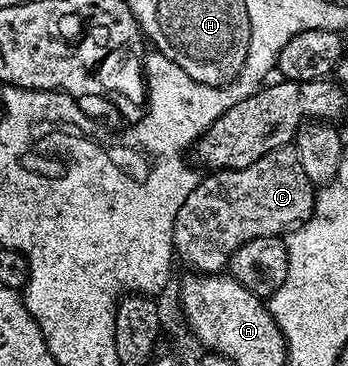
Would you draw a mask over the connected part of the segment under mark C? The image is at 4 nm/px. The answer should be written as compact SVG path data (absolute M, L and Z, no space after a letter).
M292 147L268 151L256 163L239 169L210 171L199 180L198 186L184 199L184 207L174 220L174 248L177 256L186 265L191 265L198 275L218 275L230 264L230 256L244 243L261 237L282 237L296 225L307 221L314 212L316 186L304 175L300 159Z

